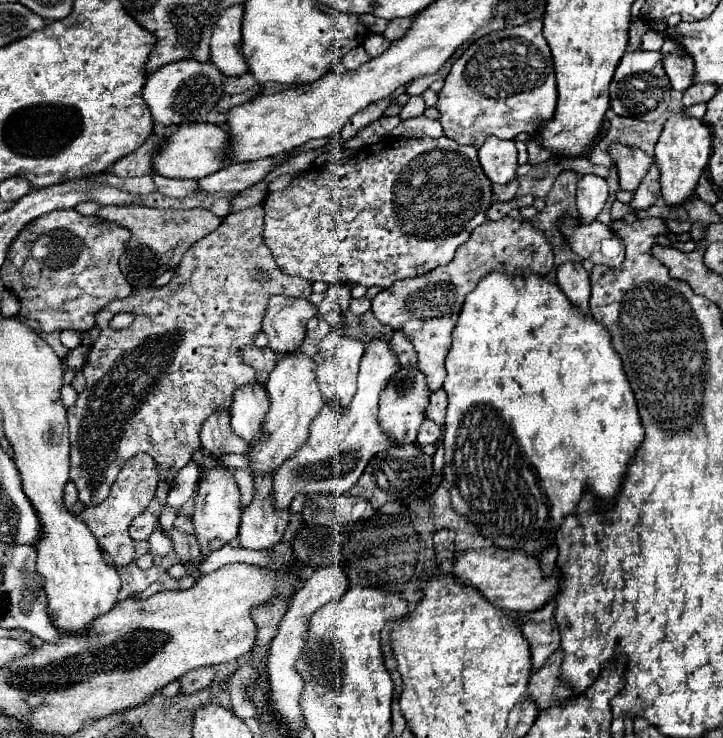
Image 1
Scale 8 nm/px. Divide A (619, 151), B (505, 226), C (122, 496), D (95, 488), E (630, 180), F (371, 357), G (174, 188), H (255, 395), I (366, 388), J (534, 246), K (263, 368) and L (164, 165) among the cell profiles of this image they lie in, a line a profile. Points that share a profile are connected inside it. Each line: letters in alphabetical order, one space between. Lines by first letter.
A E
B J
C
D
F I
G
H
K
L

